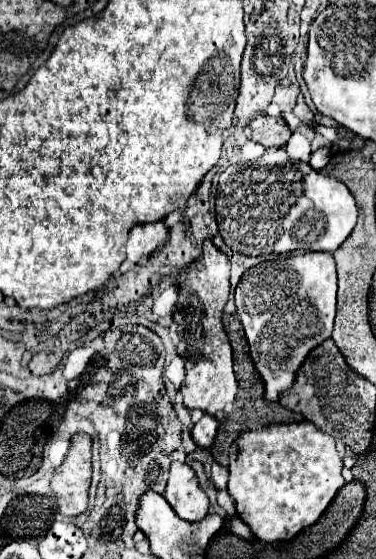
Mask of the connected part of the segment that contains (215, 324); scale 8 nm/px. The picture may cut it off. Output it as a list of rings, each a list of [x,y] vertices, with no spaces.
[[[206,238],[200,258],[188,264],[178,274],[176,282],[180,298],[172,318],[180,336],[178,354],[186,360],[186,380],[180,394],[190,410],[198,408],[214,416],[216,412],[222,412],[228,402],[234,402],[238,392],[232,370],[232,348],[222,326],[222,310],[230,294],[230,260],[212,244],[212,240]]]

